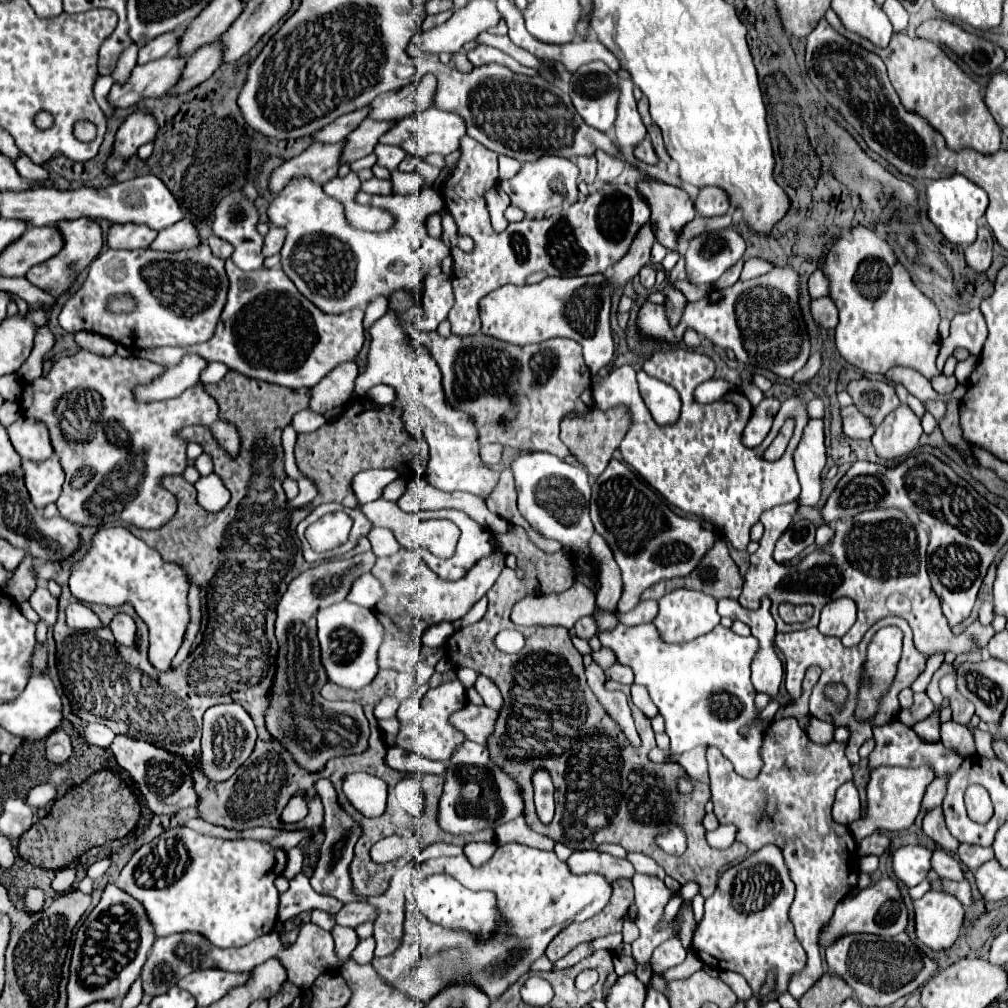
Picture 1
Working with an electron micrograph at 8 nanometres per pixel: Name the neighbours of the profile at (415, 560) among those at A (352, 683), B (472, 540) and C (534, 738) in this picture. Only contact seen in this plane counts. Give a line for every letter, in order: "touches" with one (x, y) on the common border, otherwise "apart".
A: touches (382, 637)
B: touches (448, 577)
C: touches (494, 581)

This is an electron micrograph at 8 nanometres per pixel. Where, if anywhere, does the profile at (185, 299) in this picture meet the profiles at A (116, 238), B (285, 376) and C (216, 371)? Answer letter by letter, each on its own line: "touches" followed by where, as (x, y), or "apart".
A: touches (126, 249)
B: touches (215, 326)
C: apart

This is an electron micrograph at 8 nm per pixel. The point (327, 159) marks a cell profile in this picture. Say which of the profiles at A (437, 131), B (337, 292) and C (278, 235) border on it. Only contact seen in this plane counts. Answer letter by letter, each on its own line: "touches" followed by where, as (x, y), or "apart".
A: apart
B: touches (293, 180)
C: apart

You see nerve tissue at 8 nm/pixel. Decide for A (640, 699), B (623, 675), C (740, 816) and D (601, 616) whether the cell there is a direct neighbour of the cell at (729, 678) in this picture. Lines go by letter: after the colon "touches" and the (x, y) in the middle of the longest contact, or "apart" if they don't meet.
A: touches (649, 696)
B: touches (630, 668)
C: touches (733, 764)
D: touches (608, 630)

